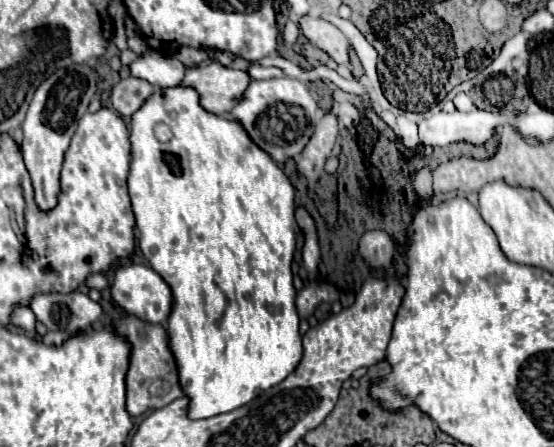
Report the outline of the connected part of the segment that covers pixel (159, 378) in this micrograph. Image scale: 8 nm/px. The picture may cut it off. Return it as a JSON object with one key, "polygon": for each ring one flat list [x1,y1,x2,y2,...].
{"polygon":[[126,317,120,319,116,325,120,333,128,337,132,343,132,355,130,355,130,369,126,375,126,411,130,417,144,415,150,409,160,409,172,403,174,399,182,397,182,389,178,383,178,371,176,363,172,359,172,353,168,349,168,335,162,325,152,325,144,323,136,317]]}

